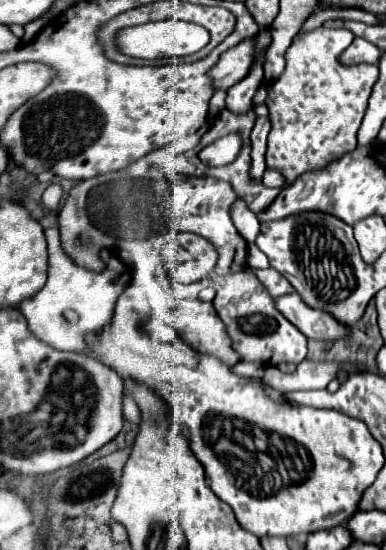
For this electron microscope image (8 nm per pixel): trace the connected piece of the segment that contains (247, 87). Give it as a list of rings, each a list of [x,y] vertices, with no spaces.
[[[262,50],[256,56],[256,62],[250,66],[248,76],[228,90],[228,98],[226,98],[226,108],[228,110],[232,110],[236,114],[242,114],[244,110],[250,108],[252,96],[256,94],[256,90],[260,88],[260,84],[264,80],[264,60],[266,60],[266,50]]]

